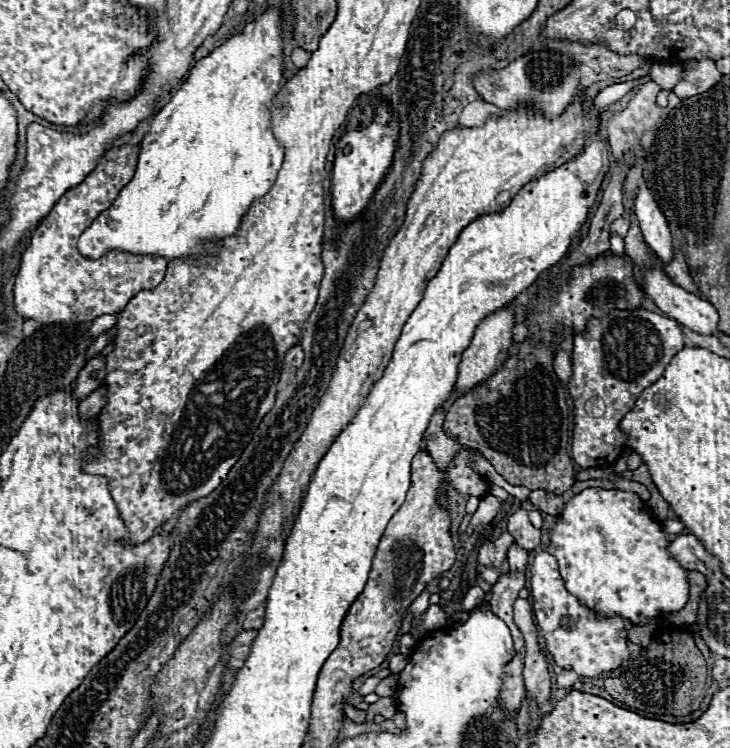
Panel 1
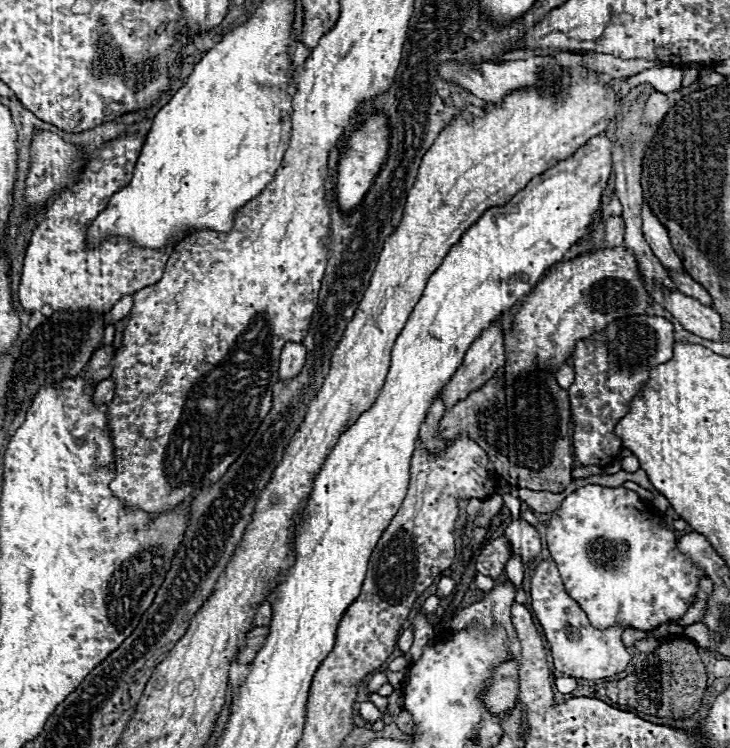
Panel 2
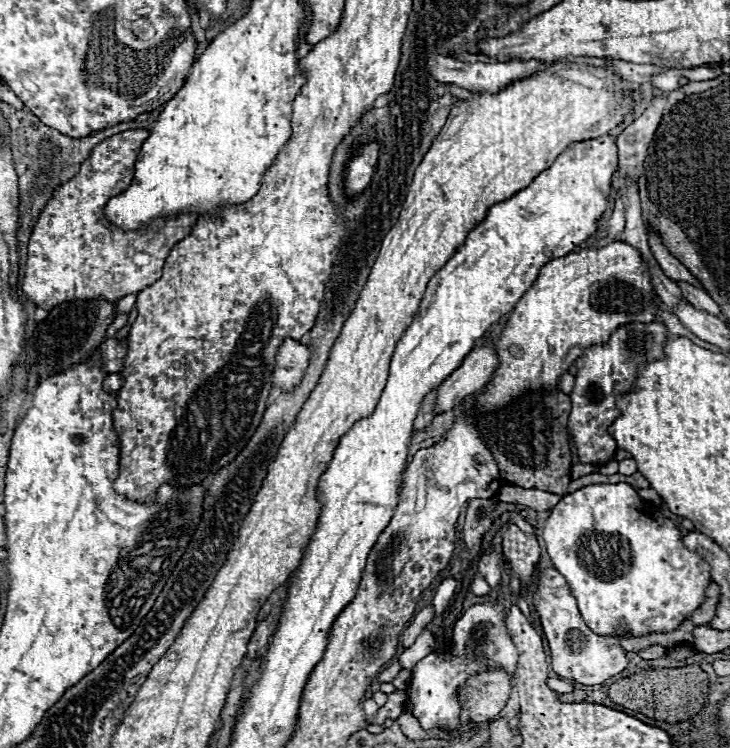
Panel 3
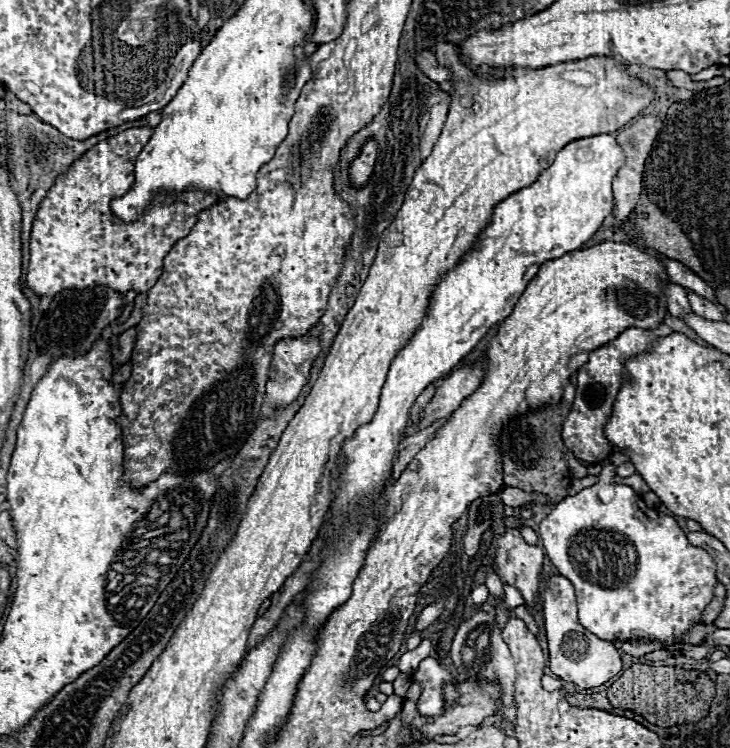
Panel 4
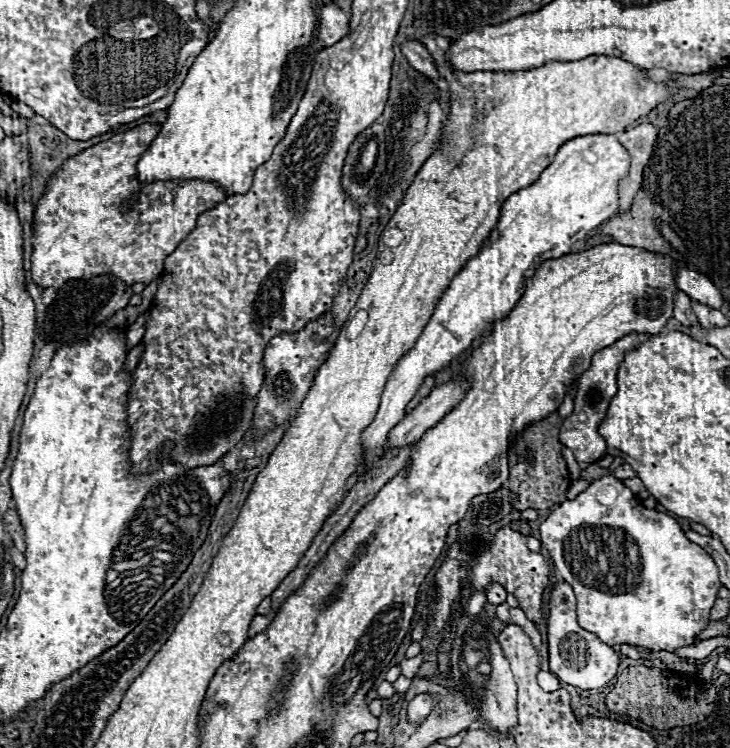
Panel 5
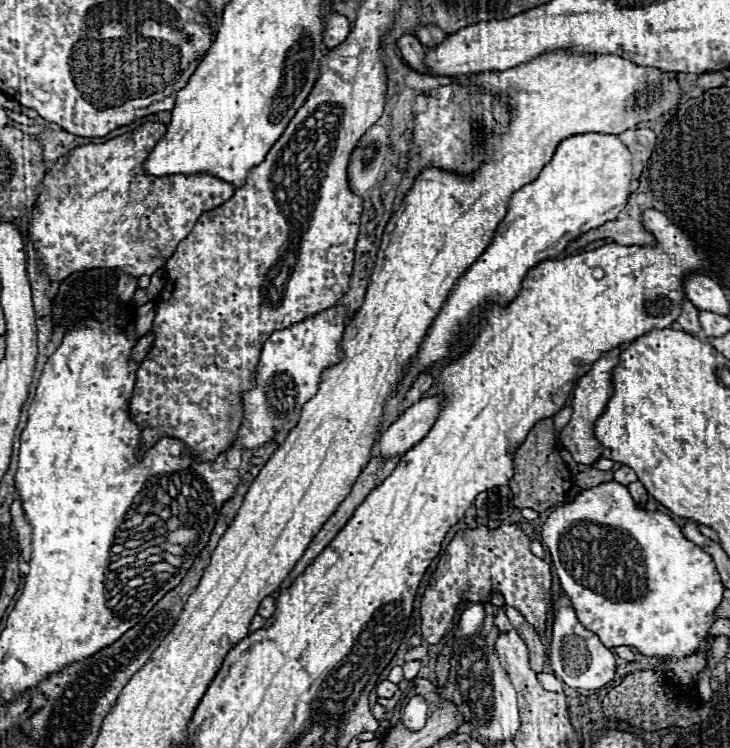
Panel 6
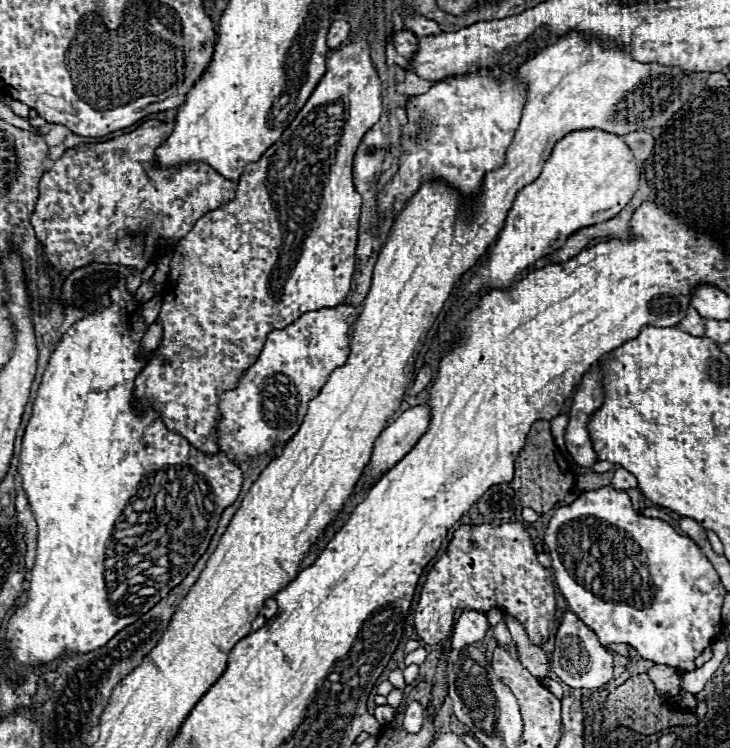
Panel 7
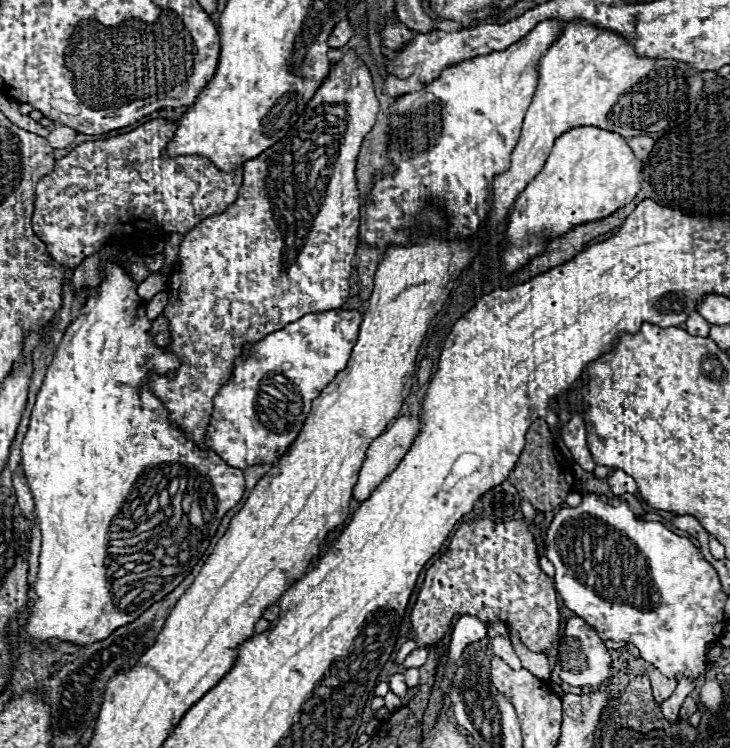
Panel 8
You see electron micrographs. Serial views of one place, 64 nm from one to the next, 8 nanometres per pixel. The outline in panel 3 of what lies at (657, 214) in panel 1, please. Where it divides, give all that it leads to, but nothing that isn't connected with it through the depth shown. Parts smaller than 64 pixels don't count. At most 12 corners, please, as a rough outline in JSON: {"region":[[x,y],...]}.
{"region":[[648,232],[654,258],[670,280],[702,288],[662,244],[662,238]]}

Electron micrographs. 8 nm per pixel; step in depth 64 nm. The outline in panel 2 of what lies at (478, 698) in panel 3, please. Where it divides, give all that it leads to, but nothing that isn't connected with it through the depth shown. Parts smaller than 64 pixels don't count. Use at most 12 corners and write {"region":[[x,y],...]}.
{"region":[[502,662],[482,692],[482,704],[498,716],[518,696],[516,662]]}

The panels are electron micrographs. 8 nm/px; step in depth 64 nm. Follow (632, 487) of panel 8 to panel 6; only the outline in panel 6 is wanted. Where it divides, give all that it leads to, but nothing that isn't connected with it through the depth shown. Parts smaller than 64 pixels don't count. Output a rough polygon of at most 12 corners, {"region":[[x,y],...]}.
{"region":[[630,468],[614,472],[614,482],[628,486],[638,480]]}

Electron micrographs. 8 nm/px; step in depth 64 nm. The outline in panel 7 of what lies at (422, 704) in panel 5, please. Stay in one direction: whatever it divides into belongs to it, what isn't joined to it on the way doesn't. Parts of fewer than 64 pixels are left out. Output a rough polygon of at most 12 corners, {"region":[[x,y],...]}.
{"region":[[412,702],[404,716],[404,728],[418,732],[424,722],[424,708]]}

